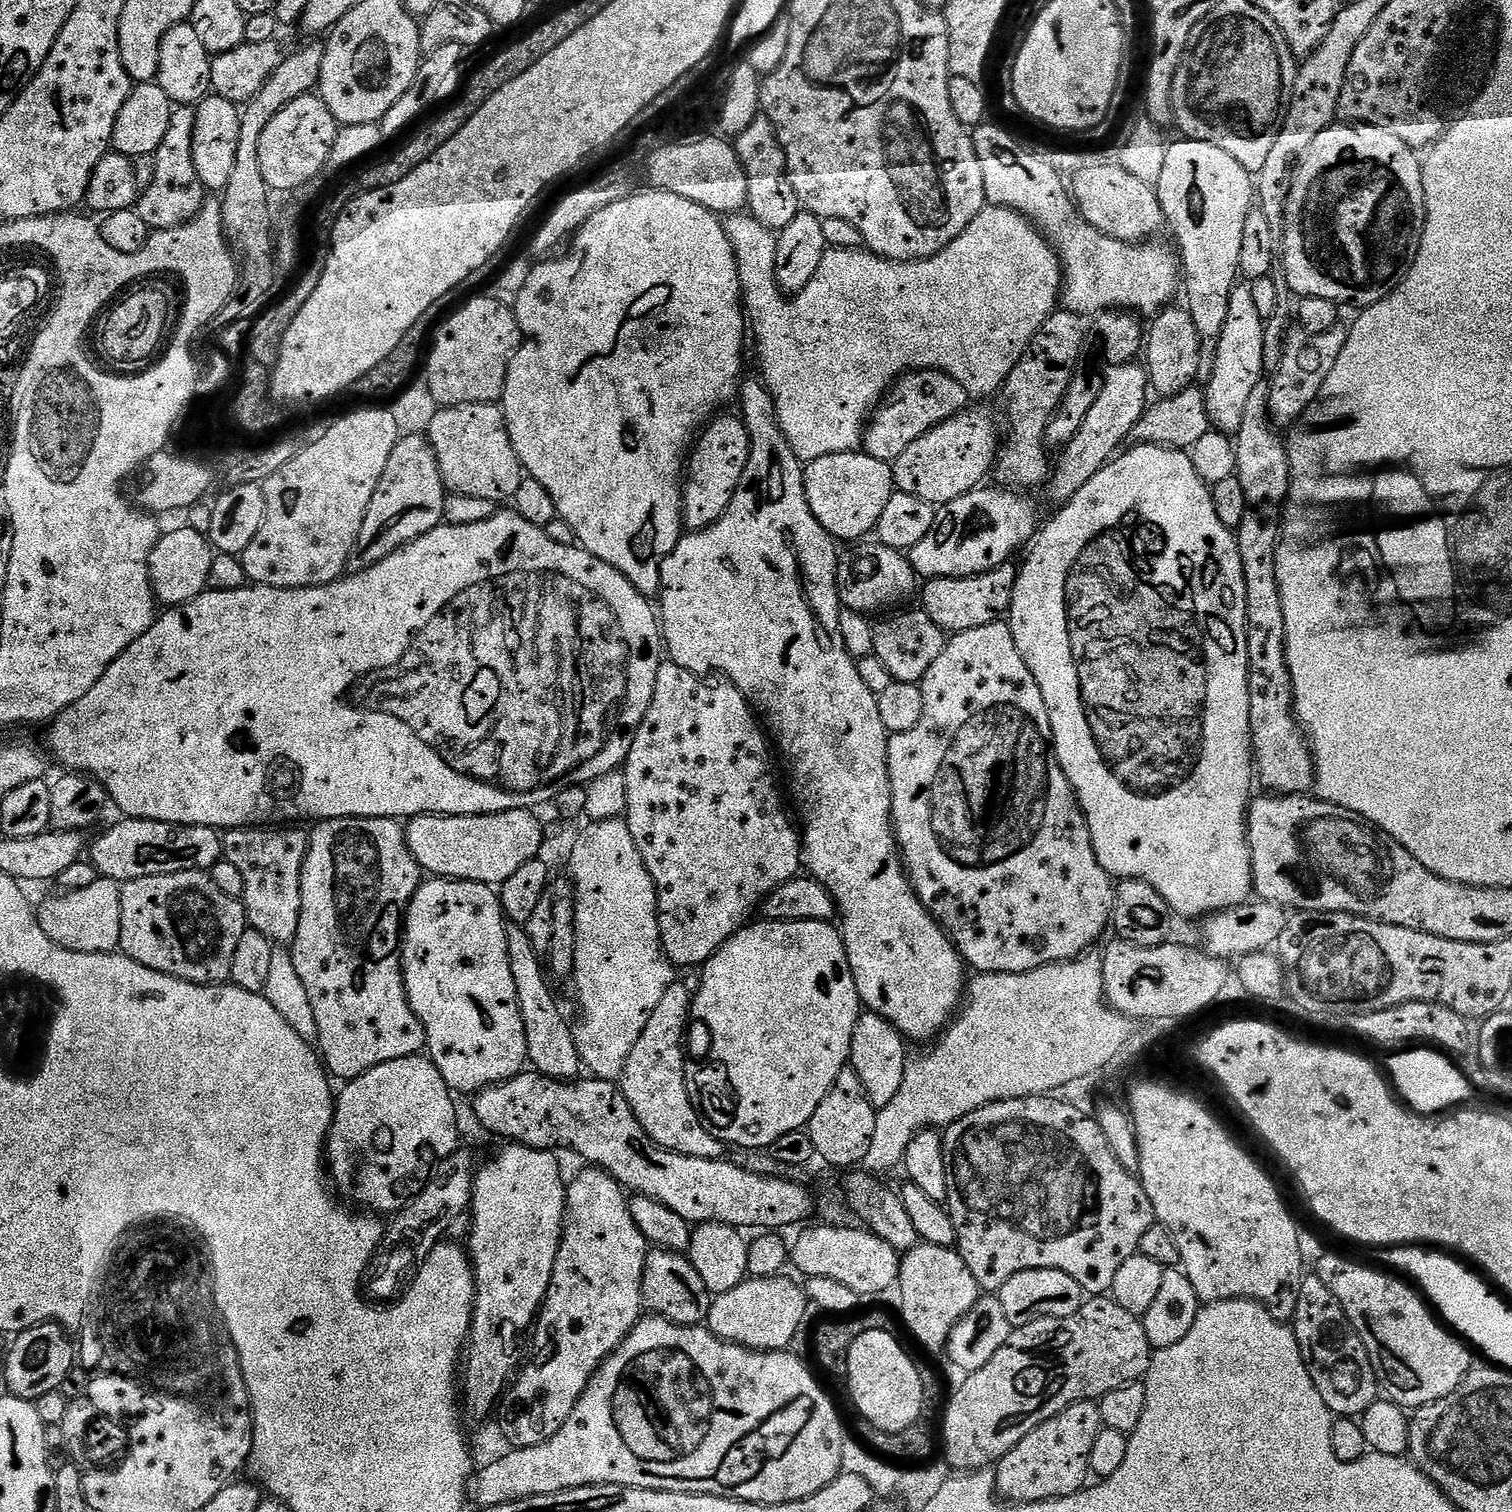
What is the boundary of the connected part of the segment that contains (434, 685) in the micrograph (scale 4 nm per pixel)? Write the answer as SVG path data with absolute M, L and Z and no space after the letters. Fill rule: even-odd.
M497 514L488 520L487 524L474 526L460 526L455 528L449 524L441 524L434 532L427 532L414 542L399 548L382 562L370 566L365 572L355 572L345 575L326 586L317 588L271 588L270 586L245 586L238 590L214 592L205 590L201 596L196 596L190 602L179 606L169 607L157 615L155 622L106 670L106 674L78 702L70 705L65 712L60 713L51 721L48 732L47 751L56 755L58 763L72 774L92 776L105 788L111 803L116 804L124 811L125 817L133 820L153 820L167 824L193 824L206 826L217 830L230 828L254 828L257 826L284 826L289 822L304 822L300 820L350 820L353 818L386 818L396 820L414 816L489 816L492 812L506 810L539 809L539 804L551 805L557 795L567 788L579 788L589 782L602 778L604 774L617 771L628 759L634 738L646 718L646 710L650 710L650 702L654 698L654 682L658 678L658 670L662 663L662 625L658 619L657 609L653 601L641 594L637 588L624 577L621 572L614 570L602 558L594 558L594 554L585 552L577 546L558 546L558 542L550 542L550 538L542 530L528 524L526 518L509 514ZM415 728L424 728L424 740L415 732ZM436 743L436 752L428 744Z

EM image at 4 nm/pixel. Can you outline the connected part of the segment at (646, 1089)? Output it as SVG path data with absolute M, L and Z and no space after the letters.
M680 982L668 987L654 1014L650 1014L646 1030L642 1030L638 1042L634 1042L634 1050L630 1050L618 1084L638 1122L659 1148L669 1148L683 1156L718 1160L725 1155L725 1145L716 1139L702 1119L694 1096L692 1100L688 1093L688 1072L684 1069L684 1027L688 1024L688 1016L690 1020L693 999L691 987L688 989Z

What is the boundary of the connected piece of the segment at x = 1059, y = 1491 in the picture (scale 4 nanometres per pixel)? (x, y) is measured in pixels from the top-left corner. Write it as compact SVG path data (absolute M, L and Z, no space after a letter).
M1079 1400L1077 1404L1071 1404L1054 1418L1042 1422L1042 1426L1038 1426L1030 1434L1026 1434L1026 1438L1022 1438L1022 1442L1018 1442L1014 1450L1010 1450L1000 1459L994 1468L995 1491L1001 1497L1004 1495L1005 1501L1014 1504L1037 1504L1043 1500L1061 1500L1064 1496L1072 1496L1081 1491L1090 1480L1088 1455L1094 1446L1094 1438L1098 1438L1101 1427L1099 1403Z

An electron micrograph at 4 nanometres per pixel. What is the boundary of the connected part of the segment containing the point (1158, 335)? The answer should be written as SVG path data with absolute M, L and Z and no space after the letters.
M1168 306L1164 311L1157 312L1146 332L1146 371L1151 391L1157 397L1182 394L1182 390L1196 384L1198 374L1199 350L1202 341L1198 334L1198 326L1194 326L1194 318L1188 313L1187 307Z

